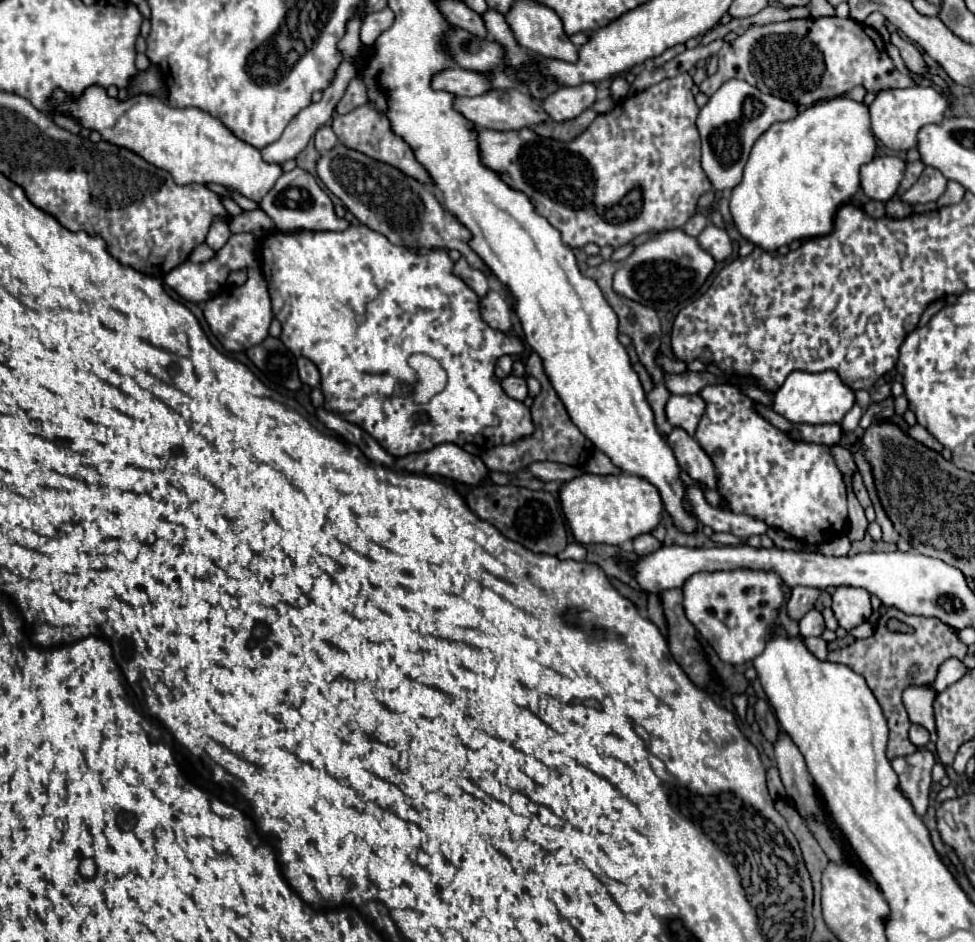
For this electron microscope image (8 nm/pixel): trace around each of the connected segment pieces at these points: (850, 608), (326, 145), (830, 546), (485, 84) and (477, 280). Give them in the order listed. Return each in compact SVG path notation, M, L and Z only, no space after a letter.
M837 587L831 605L839 625L849 631L871 617L869 593L859 587Z
M329 125L321 127L317 133L315 133L315 147L319 153L323 151L331 151L331 147L335 147L337 143L337 135L333 133L333 129Z
M841 535L841 537L821 545L821 553L825 553L827 556L847 556L849 549L851 549L851 541L847 539L847 535Z
M453 65L451 69L445 69L443 73L433 77L433 89L449 91L463 97L475 97L483 95L483 91L491 91L493 79L495 75L491 75L491 79L483 79L483 75L475 75L475 71L467 71L459 65Z
M461 257L461 259L455 263L453 273L459 275L479 297L487 295L487 291L489 291L489 277L487 277L483 271L471 267L465 257Z

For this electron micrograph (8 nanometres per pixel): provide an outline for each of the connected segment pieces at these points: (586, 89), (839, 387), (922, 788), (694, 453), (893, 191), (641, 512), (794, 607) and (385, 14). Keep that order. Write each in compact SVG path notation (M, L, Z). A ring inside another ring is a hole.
M583 83L577 87L561 87L557 93L553 93L549 99L545 99L541 105L553 121L567 121L567 119L575 119L575 115L581 115L583 111L591 109L595 101L597 101L595 85Z
M793 371L787 381L775 391L773 409L789 419L795 425L801 423L839 423L843 415L853 407L855 393L843 379L839 379L837 371L821 371L821 373L807 373L807 371Z
M921 749L913 755L895 757L891 761L893 771L899 777L899 791L909 799L913 811L923 817L929 805L929 789L931 789L931 769L935 759L929 751Z
M673 429L667 437L667 443L673 449L679 467L685 473L691 471L691 479L699 487L717 489L715 483L719 483L719 479L715 479L715 467L693 437L689 437L683 429Z
M895 155L875 157L860 169L860 185L863 193L873 199L887 203L897 195L907 163Z
M583 473L561 487L559 493L563 513L579 543L621 545L627 539L651 533L661 523L665 511L655 485L637 475L593 475Z
M793 587L789 603L787 603L789 617L799 621L807 611L813 609L817 595L819 595L819 589L813 589L813 587Z
M383 9L383 11L377 11L377 13L369 13L365 19L363 19L363 25L361 25L361 43L365 47L371 47L375 43L375 39L393 23L393 13L391 9Z

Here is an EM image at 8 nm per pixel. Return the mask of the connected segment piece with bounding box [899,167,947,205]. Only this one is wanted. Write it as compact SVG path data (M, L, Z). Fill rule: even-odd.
M927 167L921 173L921 179L911 189L907 189L905 193L899 195L899 201L907 203L907 205L937 201L943 195L945 187L947 187L945 175L939 169L935 169L935 167Z

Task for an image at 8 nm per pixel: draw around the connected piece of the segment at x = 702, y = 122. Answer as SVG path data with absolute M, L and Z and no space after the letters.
M729 79L723 83L699 111L697 131L701 135L701 167L709 177L715 191L731 191L741 183L743 167L751 155L755 141L775 123L789 121L799 113L799 107L791 101L765 95L747 81Z

